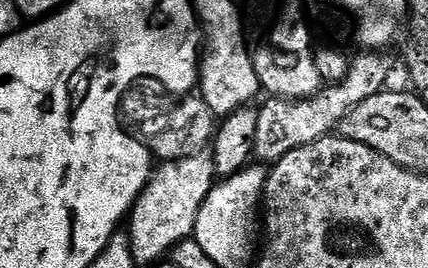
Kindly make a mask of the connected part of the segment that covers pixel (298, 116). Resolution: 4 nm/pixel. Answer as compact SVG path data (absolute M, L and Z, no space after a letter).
M364 51L360 54L362 55L349 62L344 79L321 88L313 95L313 101L272 97L267 100L269 103L265 107L259 108L258 129L254 133L252 153L261 164L277 163L282 157L286 157L286 153L302 149L302 145L310 145L333 134L339 128L344 114L354 105L361 104L367 97L376 96L378 92L385 90L392 67L391 61L376 51Z

